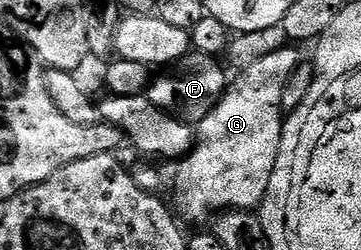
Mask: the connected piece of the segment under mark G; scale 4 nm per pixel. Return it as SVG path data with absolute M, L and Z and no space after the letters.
M288 45L277 53L269 53L269 57L261 57L261 61L242 68L238 72L239 80L230 84L219 104L197 125L195 147L178 164L179 172L175 175L173 211L184 224L203 223L207 218L208 222L216 213L229 210L254 212L262 204L281 149L285 122L282 91L301 63L301 57L294 49L296 50L294 46Z

